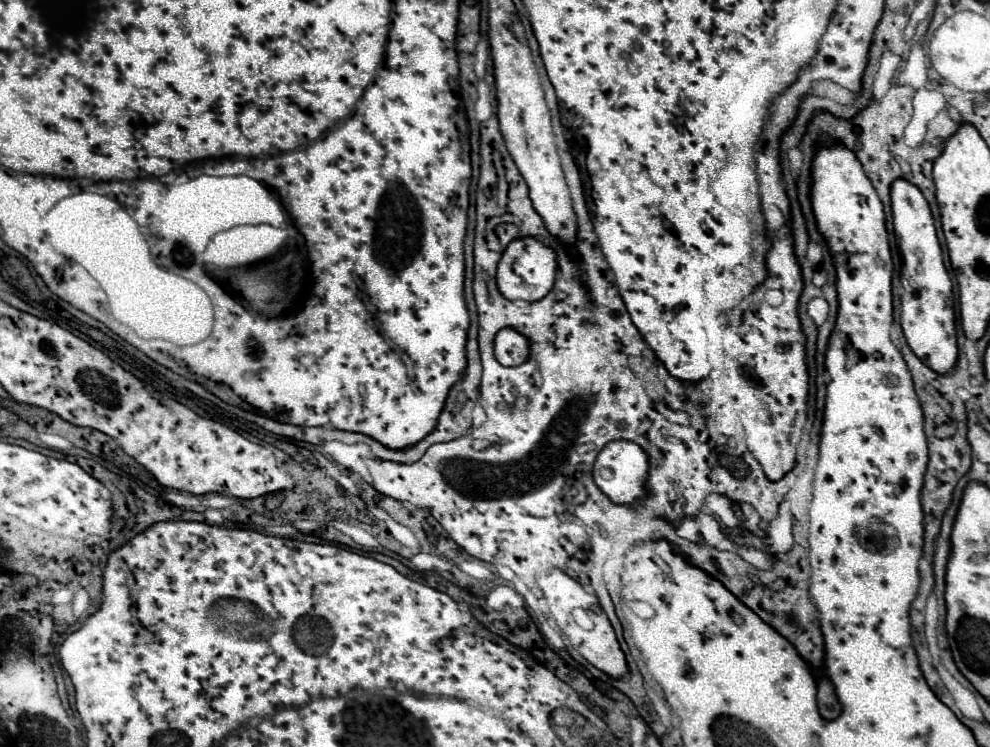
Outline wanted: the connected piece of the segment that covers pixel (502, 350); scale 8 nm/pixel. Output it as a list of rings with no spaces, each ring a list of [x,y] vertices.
[[[511,328],[499,330],[495,336],[495,358],[503,366],[519,366],[527,360],[527,338],[523,338],[519,332]]]

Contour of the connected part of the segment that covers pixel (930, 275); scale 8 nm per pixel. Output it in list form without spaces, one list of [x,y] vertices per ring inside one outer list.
[[[897,178],[891,184],[891,208],[893,208],[893,224],[895,224],[895,236],[898,247],[901,248],[902,267],[900,270],[901,284],[903,284],[903,296],[901,296],[901,328],[907,338],[907,344],[931,370],[939,370],[939,374],[947,374],[957,362],[957,338],[955,338],[955,310],[953,310],[952,281],[943,264],[941,246],[935,234],[935,224],[931,216],[931,208],[923,196],[923,192],[911,184],[905,178]]]

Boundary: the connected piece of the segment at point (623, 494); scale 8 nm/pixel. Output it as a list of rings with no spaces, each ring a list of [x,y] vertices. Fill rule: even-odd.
[[[627,440],[609,442],[595,460],[593,478],[595,484],[617,504],[631,504],[645,494],[645,478],[649,470],[649,458],[641,446]]]

